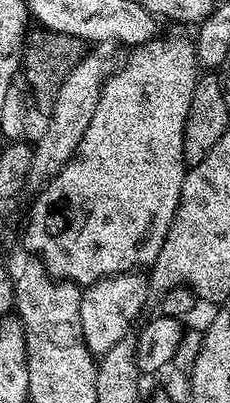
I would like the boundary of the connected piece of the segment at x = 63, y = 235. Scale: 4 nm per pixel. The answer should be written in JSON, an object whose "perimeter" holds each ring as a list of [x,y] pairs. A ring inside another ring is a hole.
{"perimeter":[[[161,33],[156,38],[146,41],[142,45],[131,48],[127,52],[128,63],[115,68],[109,75],[98,101],[98,109],[94,109],[94,117],[90,117],[90,126],[86,133],[82,133],[82,141],[78,149],[72,154],[72,159],[63,167],[57,175],[43,184],[42,189],[36,195],[32,208],[28,211],[28,224],[24,227],[24,247],[35,258],[44,264],[49,275],[56,279],[67,279],[69,283],[87,285],[97,283],[108,275],[121,275],[127,271],[139,272],[141,269],[151,268],[155,263],[158,253],[162,249],[162,241],[166,241],[166,233],[176,216],[176,210],[180,204],[180,194],[186,174],[184,161],[184,130],[186,129],[186,117],[190,113],[190,101],[194,97],[194,85],[198,78],[198,60],[196,57],[196,45],[191,38],[184,35],[167,35]]]}

